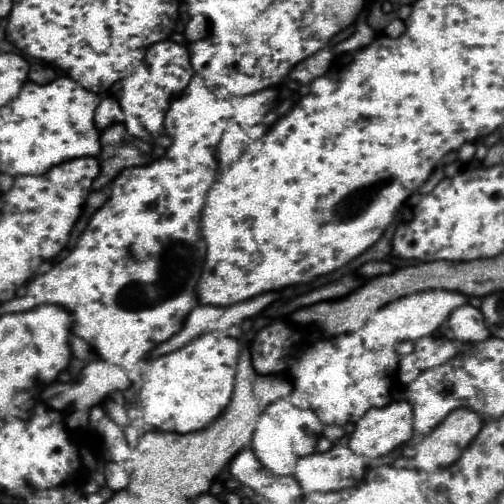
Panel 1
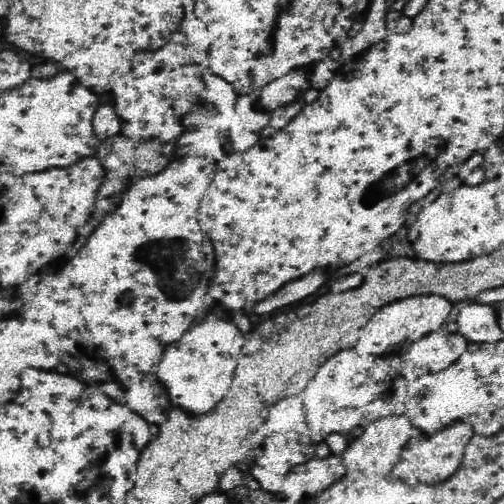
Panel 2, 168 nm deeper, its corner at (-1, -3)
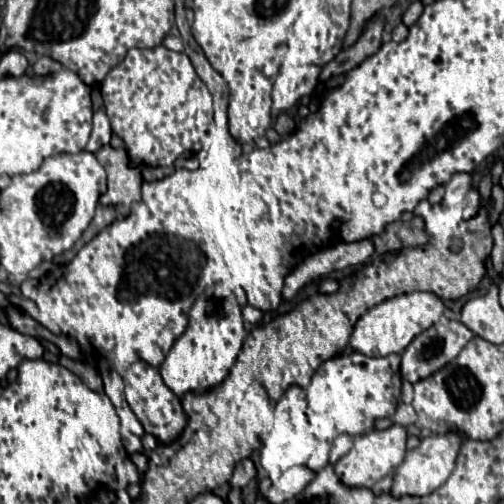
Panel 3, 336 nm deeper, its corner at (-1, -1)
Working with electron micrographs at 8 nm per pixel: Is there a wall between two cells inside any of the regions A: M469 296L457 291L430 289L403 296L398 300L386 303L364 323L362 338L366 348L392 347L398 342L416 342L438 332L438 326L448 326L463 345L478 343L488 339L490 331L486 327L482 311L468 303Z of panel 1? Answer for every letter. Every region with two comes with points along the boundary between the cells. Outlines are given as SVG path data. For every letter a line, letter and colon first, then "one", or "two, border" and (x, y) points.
A: two, border (467, 303), (455, 308), (448, 315), (445, 324)

